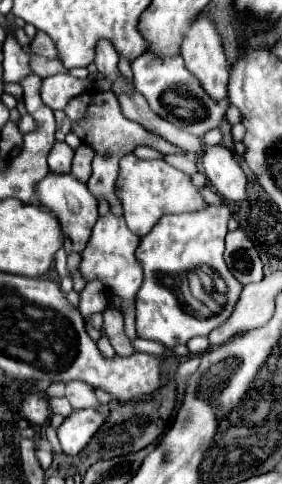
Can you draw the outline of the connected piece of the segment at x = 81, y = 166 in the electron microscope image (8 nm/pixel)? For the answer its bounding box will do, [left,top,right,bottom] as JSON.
[71,144,95,182]

